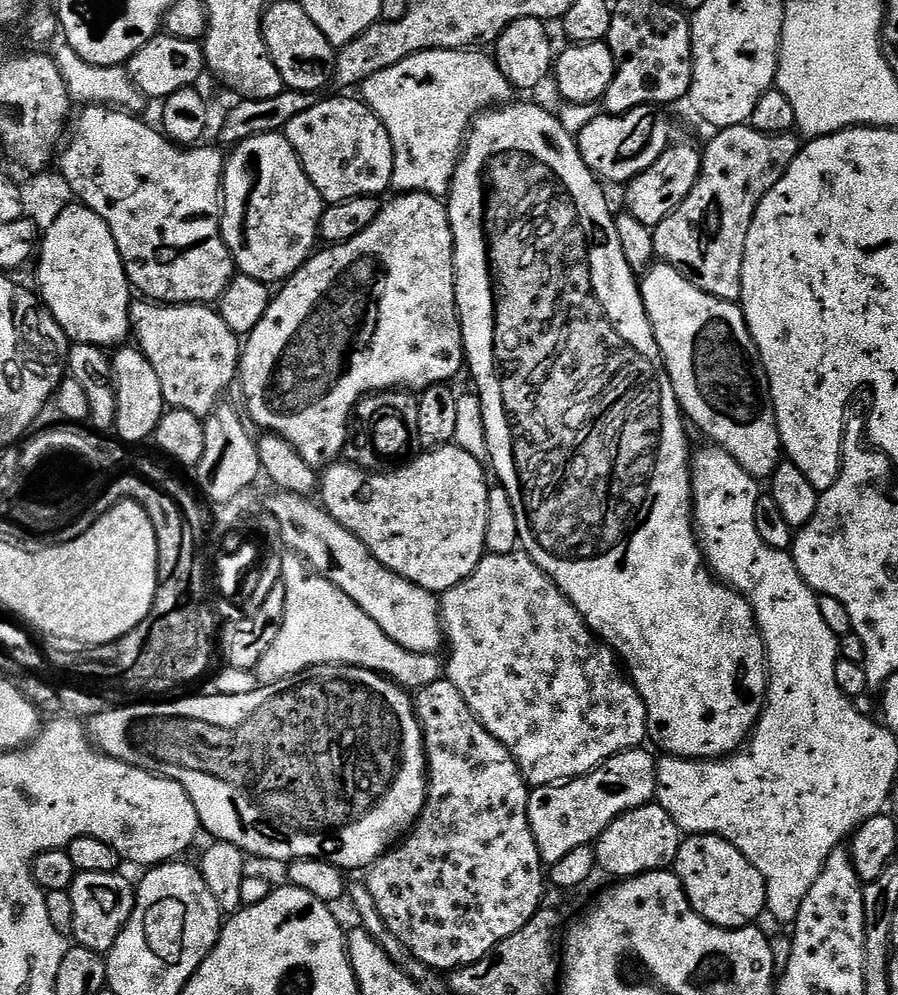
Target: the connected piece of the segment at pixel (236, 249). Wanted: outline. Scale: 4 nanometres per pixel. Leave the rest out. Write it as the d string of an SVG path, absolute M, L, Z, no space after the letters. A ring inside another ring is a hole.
M280 132L252 136L227 153L220 206L220 236L230 250L235 267L243 275L258 278L269 286L275 285L275 280L287 281L313 255L318 244L320 216L325 207L324 199L318 190L314 190L306 170L300 165L298 154L290 146L287 136Z

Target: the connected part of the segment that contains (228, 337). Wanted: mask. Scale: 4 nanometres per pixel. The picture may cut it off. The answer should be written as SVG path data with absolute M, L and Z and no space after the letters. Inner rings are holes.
M136 302L128 310L128 323L131 331L134 333L135 343L138 345L144 357L150 362L150 366L154 366L154 374L158 374L158 382L162 385L162 398L165 405L169 409L177 408L178 410L186 410L190 414L201 418L207 417L208 413L221 401L220 395L227 390L228 387L235 385L238 380L240 371L240 354L242 351L241 337L234 334L234 330L230 330L230 326L226 326L226 322L222 322L219 311L215 307L206 304L166 304L163 302Z

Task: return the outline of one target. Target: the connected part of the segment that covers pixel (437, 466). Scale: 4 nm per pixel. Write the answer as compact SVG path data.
M455 443L421 453L398 468L374 473L355 464L333 462L319 477L318 496L324 511L362 541L382 567L428 592L443 594L466 579L486 554L486 502L490 481L484 477L485 465L480 464L474 454L457 448Z

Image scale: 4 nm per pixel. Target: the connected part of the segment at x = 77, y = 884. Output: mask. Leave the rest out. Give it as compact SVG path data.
M119 871L106 874L90 874L81 872L72 879L71 894L74 902L74 926L71 939L81 948L88 948L91 952L107 954L114 946L118 934L126 926L130 914L134 910L136 888L120 876Z

